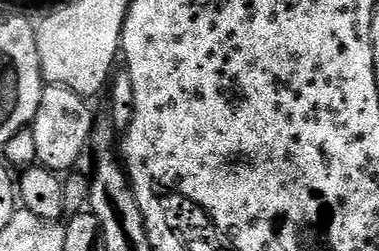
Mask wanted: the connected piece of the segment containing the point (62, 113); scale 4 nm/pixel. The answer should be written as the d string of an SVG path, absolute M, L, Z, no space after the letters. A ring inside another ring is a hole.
M45 85L42 100L38 100L38 112L32 121L31 130L34 132L34 145L36 148L36 162L45 166L47 170L68 172L84 150L89 149L92 140L92 127L94 117L89 99L82 97L65 86Z

